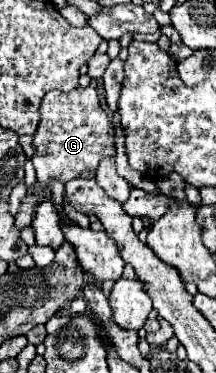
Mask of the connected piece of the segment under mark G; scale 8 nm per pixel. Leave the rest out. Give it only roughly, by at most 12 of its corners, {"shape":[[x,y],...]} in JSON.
{"shape":[[96,82],[46,94],[38,182],[66,184],[116,156]]}

